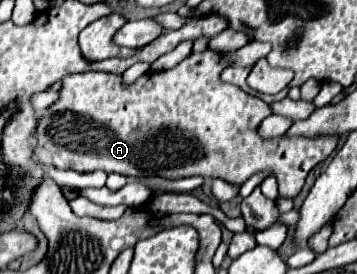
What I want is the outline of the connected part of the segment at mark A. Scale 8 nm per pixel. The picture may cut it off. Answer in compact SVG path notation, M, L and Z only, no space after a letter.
M211 49L203 51L203 53L191 53L189 57L185 57L177 67L169 69L169 71L161 71L161 73L145 73L141 75L133 85L125 87L121 83L121 75L113 75L113 73L103 73L103 71L85 71L85 73L69 73L67 77L63 77L61 81L61 89L59 89L59 99L49 107L51 115L43 115L37 121L35 127L35 139L37 139L37 147L45 147L47 151L51 151L51 161L57 169L73 169L73 171L107 171L107 173L121 173L121 175L133 175L133 177L149 177L149 175L159 175L159 177L167 177L167 179L181 179L181 177L191 177L191 175L201 175L201 177L221 177L225 181L231 183L243 183L247 181L251 175L255 175L257 171L271 171L279 183L278 198L295 198L295 195L301 191L307 173L317 165L323 163L331 151L337 145L337 137L313 137L313 139L303 139L303 137L295 137L295 139L287 139L287 137L275 137L275 139L261 139L257 135L257 127L259 123L271 115L271 109L265 101L261 101L255 95L245 93L243 89L239 89L237 85L231 83L223 83L219 79L219 73L225 69L223 63L219 63L219 55L213 53Z

